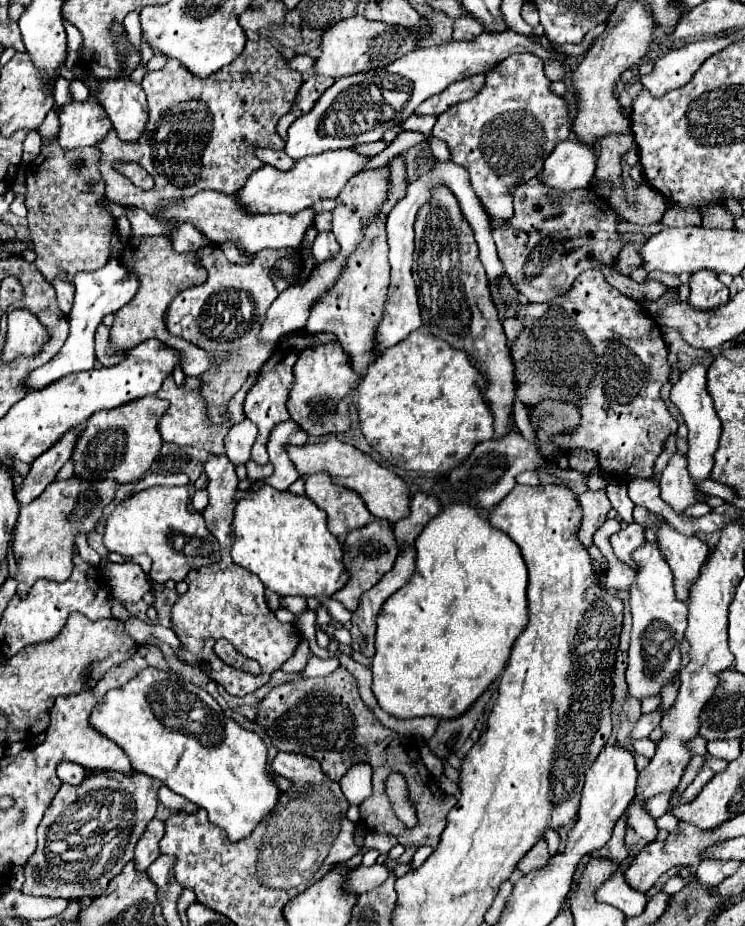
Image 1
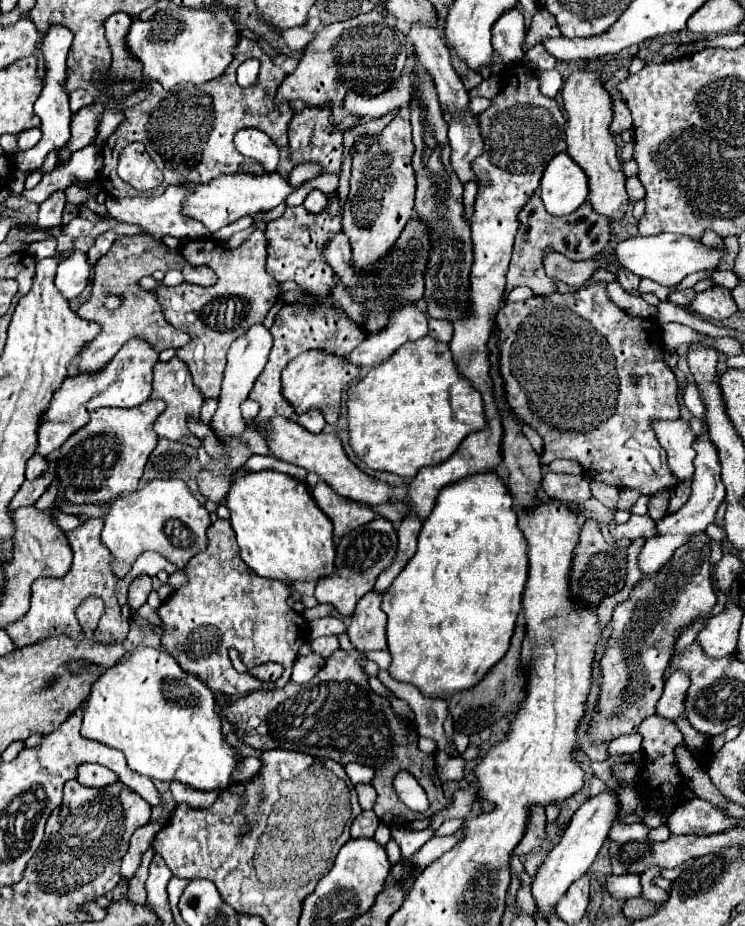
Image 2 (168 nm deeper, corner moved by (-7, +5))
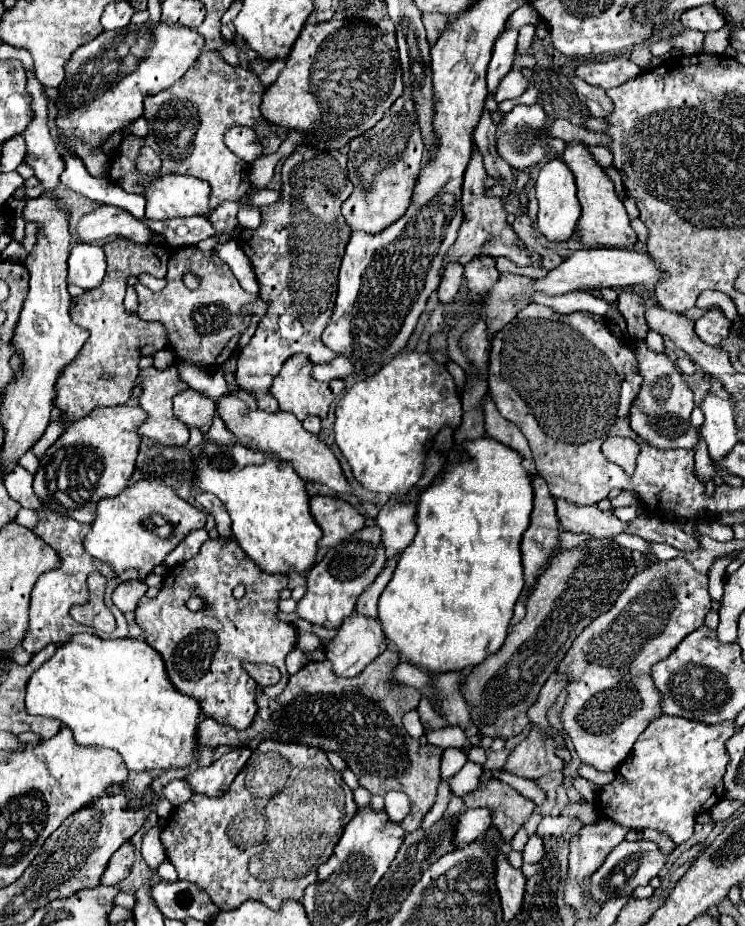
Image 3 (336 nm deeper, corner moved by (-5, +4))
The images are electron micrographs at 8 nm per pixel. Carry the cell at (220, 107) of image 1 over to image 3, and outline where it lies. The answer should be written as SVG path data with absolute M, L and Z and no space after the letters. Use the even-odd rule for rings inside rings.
M200 53L198 65L194 65L190 71L186 71L186 75L182 79L178 79L166 91L160 91L158 95L152 95L150 99L144 101L144 117L148 119L150 135L146 139L140 139L134 135L128 135L122 139L120 155L112 161L112 167L110 167L110 179L114 183L122 183L122 177L132 171L132 151L140 151L140 147L144 147L144 141L146 141L146 145L150 145L162 159L160 173L194 175L194 177L210 183L210 207L212 209L220 207L222 201L238 201L250 187L248 165L238 161L238 157L230 149L226 149L224 133L226 133L226 129L230 129L234 125L254 127L262 121L262 115L260 115L262 93L264 93L264 87L252 71L228 65L218 53Z

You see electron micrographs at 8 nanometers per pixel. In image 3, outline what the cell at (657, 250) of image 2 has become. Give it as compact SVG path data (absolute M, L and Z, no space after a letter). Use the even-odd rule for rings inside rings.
M580 249L574 251L568 259L564 259L556 269L548 271L546 277L536 279L530 287L534 293L546 293L546 295L566 295L572 291L586 291L586 289L622 289L630 285L642 285L646 289L654 289L654 285L660 281L662 271L654 265L654 259L648 253L640 253L634 249Z

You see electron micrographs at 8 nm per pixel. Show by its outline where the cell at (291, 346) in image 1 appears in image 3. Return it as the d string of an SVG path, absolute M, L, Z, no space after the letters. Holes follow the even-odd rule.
M296 147L282 165L280 199L260 207L262 221L258 229L242 229L236 243L250 259L260 285L260 299L268 303L268 313L260 319L250 343L240 349L236 379L250 391L258 407L278 411L272 399L270 383L280 373L286 359L304 353L312 363L328 363L334 357L320 335L328 325L338 289L338 269L352 229L340 213L340 205L352 193L346 171L346 155L340 151L314 151Z

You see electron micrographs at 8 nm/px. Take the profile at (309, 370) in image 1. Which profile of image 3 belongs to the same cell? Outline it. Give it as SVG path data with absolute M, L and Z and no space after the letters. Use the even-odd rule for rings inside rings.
M294 355L290 357L284 365L282 365L282 371L278 373L278 377L274 379L272 387L270 387L270 395L278 401L278 407L282 411L288 411L288 413L294 413L300 421L304 421L308 415L316 415L320 419L326 417L328 413L328 407L330 403L338 397L338 393L344 389L344 381L340 379L334 379L334 381L328 381L328 383L318 383L310 377L310 369L312 369L312 363L306 355Z

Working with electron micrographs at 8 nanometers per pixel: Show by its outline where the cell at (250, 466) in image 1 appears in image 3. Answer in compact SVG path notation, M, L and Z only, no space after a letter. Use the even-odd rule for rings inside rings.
M180 247L168 261L166 287L160 293L152 293L142 283L136 283L138 293L138 317L144 321L156 321L166 327L170 347L180 359L188 359L200 367L224 365L238 347L238 335L248 329L250 317L240 317L240 307L258 299L258 295L246 293L230 267L222 263L214 251L200 251L196 247ZM192 273L200 279L200 287L190 291L182 283L182 275Z

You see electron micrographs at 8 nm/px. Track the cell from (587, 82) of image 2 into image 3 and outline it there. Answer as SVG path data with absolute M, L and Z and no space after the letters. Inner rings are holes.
M568 143L562 161L568 165L568 169L574 173L576 187L578 187L578 199L582 205L582 215L578 219L578 233L584 247L610 247L610 249L636 249L638 237L630 225L628 213L622 205L622 201L616 197L614 183L606 179L606 173L602 167L592 159L590 151L582 143Z

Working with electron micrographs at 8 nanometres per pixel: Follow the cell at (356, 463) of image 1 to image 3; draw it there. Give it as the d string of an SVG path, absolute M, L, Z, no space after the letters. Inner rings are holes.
M222 395L216 401L216 413L222 417L222 421L226 423L226 429L236 437L238 443L252 447L252 449L260 449L260 451L270 451L274 455L278 455L280 459L286 459L292 463L294 471L304 479L304 481L316 481L326 485L332 491L338 493L348 493L350 485L344 479L344 473L338 465L338 459L334 457L334 453L316 437L304 431L302 423L284 411L276 411L276 413L266 413L262 409L252 411L250 407L246 407L246 403L242 399L238 399L238 395Z

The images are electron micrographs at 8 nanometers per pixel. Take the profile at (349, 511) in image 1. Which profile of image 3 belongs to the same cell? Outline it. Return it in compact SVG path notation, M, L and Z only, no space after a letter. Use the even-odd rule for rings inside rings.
M316 495L310 499L310 513L324 533L318 547L336 547L364 527L364 517L340 499Z

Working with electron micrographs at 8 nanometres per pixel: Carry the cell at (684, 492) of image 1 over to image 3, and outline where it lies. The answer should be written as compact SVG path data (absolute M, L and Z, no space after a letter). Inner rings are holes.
M638 339L632 343L638 355L638 373L642 375L642 387L630 409L630 427L652 447L658 449L694 449L698 443L698 431L690 423L694 409L694 395L682 381L680 371L666 353L650 351L646 341Z

